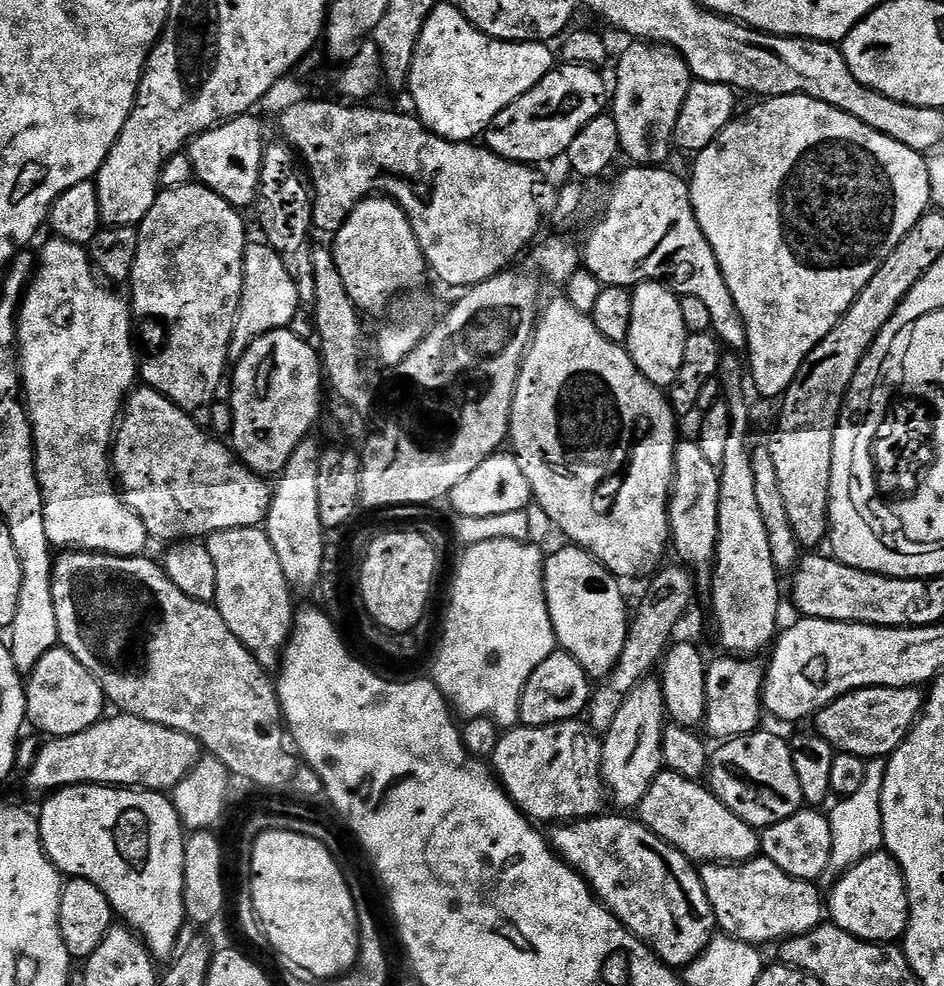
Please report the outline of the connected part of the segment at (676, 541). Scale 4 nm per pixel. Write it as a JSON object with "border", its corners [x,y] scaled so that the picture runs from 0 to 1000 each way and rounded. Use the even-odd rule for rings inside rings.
{"border":[[[721,445],[716,451],[714,460],[714,485],[712,486],[712,503],[708,506],[708,533],[710,552],[721,564],[724,571],[735,578],[738,585],[751,583],[758,566],[758,552],[763,549],[761,538],[761,513],[763,512],[763,480],[760,472],[752,470],[748,460],[744,460],[744,452],[736,445]]]}

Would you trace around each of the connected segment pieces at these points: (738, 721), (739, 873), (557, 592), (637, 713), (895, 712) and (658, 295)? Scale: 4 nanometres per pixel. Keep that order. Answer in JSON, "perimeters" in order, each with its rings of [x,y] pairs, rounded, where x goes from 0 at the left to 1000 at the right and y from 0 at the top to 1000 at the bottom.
{"perimeters":[[[[779,663],[764,664],[764,669],[758,669],[749,674],[748,684],[748,724],[744,735],[745,741],[758,749],[758,753],[776,751],[783,746],[793,746],[806,737],[805,722],[807,726],[807,707],[809,705],[809,688],[811,677],[804,673],[801,667],[785,667]]],[[[802,870],[799,872],[789,872],[787,876],[746,876],[745,879],[740,881],[740,885],[744,899],[748,903],[748,911],[752,915],[752,919],[758,928],[762,944],[768,949],[776,949],[779,953],[788,953],[792,957],[810,959],[809,957],[818,957],[821,953],[823,953],[823,955],[829,955],[836,953],[838,949],[853,949],[855,945],[862,944],[868,937],[874,936],[875,913],[872,908],[869,910],[869,905],[864,902],[865,898],[861,896],[861,894],[846,892],[837,886],[833,886],[828,882],[824,882],[824,878],[820,878],[820,874],[816,874],[815,872]]],[[[597,554],[586,564],[582,563],[576,570],[576,601],[583,619],[583,627],[587,635],[590,654],[596,660],[603,661],[621,680],[628,691],[639,691],[653,678],[655,667],[663,655],[665,635],[667,632],[667,616],[661,610],[661,600],[657,597],[658,589],[649,584],[642,574],[638,574],[624,562],[620,556]]],[[[695,688],[684,689],[674,695],[663,712],[659,712],[655,728],[650,728],[646,740],[638,746],[640,793],[647,814],[649,811],[657,818],[654,820],[677,820],[680,809],[684,809],[684,801],[689,801],[693,789],[701,782],[701,744],[704,737],[703,699],[700,691]]],[[[910,698],[907,702],[898,702],[890,706],[879,716],[881,722],[881,743],[879,749],[887,764],[898,764],[914,768],[916,772],[931,771],[944,767],[947,761],[962,746],[962,741],[970,735],[979,721],[981,706],[975,698]]],[[[697,284],[675,288],[667,297],[669,309],[663,346],[667,363],[689,388],[704,396],[711,395],[718,383],[718,375],[722,375],[722,359],[731,340],[722,325],[721,301]]]]}

